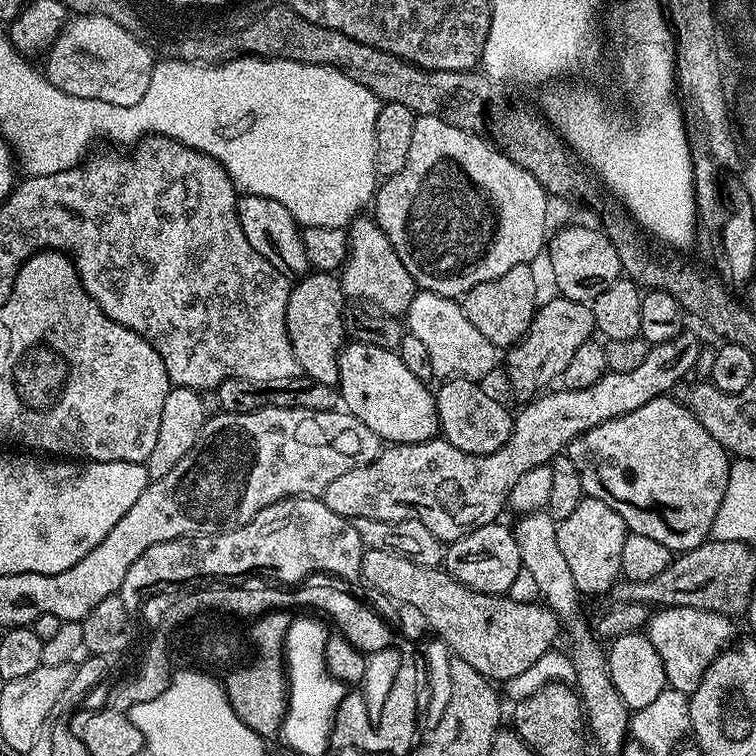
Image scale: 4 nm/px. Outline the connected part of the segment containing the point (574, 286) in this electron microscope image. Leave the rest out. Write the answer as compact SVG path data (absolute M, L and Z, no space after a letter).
M572 224L555 236L556 233L547 245L546 257L548 256L549 262L552 263L552 280L556 283L555 291L559 295L570 298L574 302L592 305L603 292L610 290L610 286L614 286L614 282L621 280L624 267L618 258L618 250L614 250L614 242L610 242L610 238L599 227L587 228L584 224Z

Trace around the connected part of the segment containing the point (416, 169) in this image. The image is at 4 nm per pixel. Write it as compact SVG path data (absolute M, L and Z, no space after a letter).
M417 116L410 158L406 158L406 166L398 174L387 177L377 187L374 219L390 238L390 246L398 250L398 258L410 270L417 289L460 298L478 282L490 282L490 278L506 274L513 266L532 264L535 256L545 251L550 236L548 203L549 194L538 178L510 162L491 140L470 134L442 118Z

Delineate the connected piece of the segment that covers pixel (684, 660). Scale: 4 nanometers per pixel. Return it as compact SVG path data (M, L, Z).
M686 606L653 611L646 625L646 635L654 650L658 650L658 658L662 658L667 687L691 694L702 682L702 674L706 674L714 658L718 658L737 639L736 628L732 624L735 624L733 617Z

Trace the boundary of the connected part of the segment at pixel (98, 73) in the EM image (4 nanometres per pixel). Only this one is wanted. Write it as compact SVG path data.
M88 19L80 20L73 24L71 21L65 23L64 29L58 34L58 38L46 53L48 61L42 64L45 77L58 90L66 94L74 94L74 98L98 98L98 102L110 102L114 106L134 106L134 102L142 99L146 94L146 86L150 86L152 69L154 67L154 52L137 37L131 39L125 36L114 24L108 20Z

